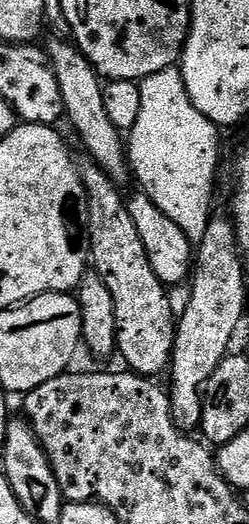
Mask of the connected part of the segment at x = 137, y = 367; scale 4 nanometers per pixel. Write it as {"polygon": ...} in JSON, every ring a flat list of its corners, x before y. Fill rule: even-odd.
{"polygon":[[86,163,80,169,81,181,87,194,89,207,89,251,92,267,107,282,111,298,115,298,117,319,117,352,128,367,138,376,157,378,170,367,177,326,169,305,166,285,155,278,151,262,147,262,147,250,143,250,143,238,135,230,135,218,131,218,126,197,121,197,118,185,110,179,98,164]]}

